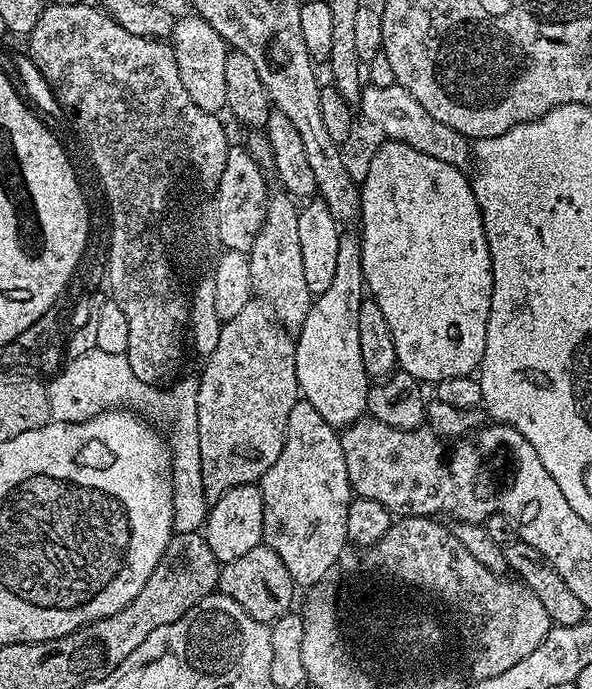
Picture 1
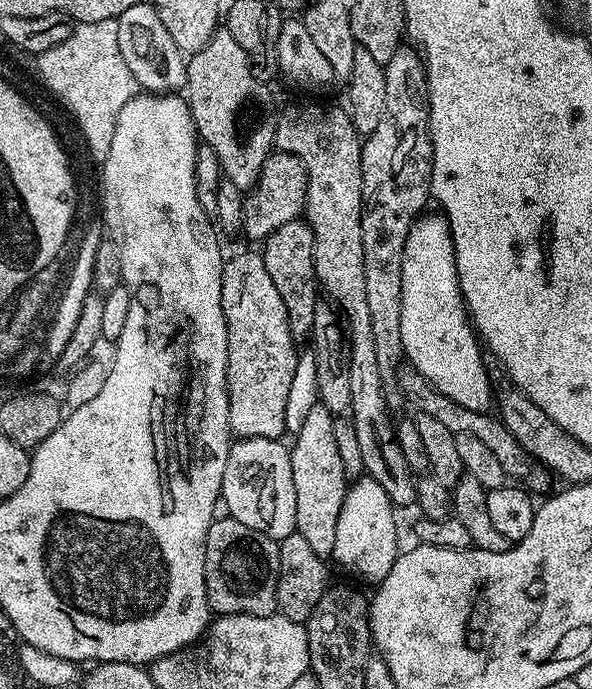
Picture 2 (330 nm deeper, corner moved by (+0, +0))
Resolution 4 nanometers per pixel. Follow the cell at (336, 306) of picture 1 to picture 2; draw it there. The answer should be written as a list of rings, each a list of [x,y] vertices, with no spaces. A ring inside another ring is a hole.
[[[366,474],[349,483],[342,502],[342,514],[338,514],[338,531],[334,538],[331,559],[337,560],[346,571],[360,580],[379,582],[390,574],[398,555],[396,548],[396,512],[392,500]]]

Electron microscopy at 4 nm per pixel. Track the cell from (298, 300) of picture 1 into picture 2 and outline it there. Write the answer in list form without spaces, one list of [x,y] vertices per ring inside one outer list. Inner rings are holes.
[[[217,27],[216,33],[202,46],[202,50],[191,53],[186,60],[186,82],[182,89],[188,101],[188,109],[196,127],[199,139],[218,154],[220,170],[225,179],[234,182],[242,190],[250,190],[256,185],[260,177],[262,162],[274,150],[276,142],[277,109],[272,109],[272,96],[267,92],[265,85],[259,80],[252,67],[248,64],[246,50],[238,46],[234,34],[230,34],[227,27]]]

